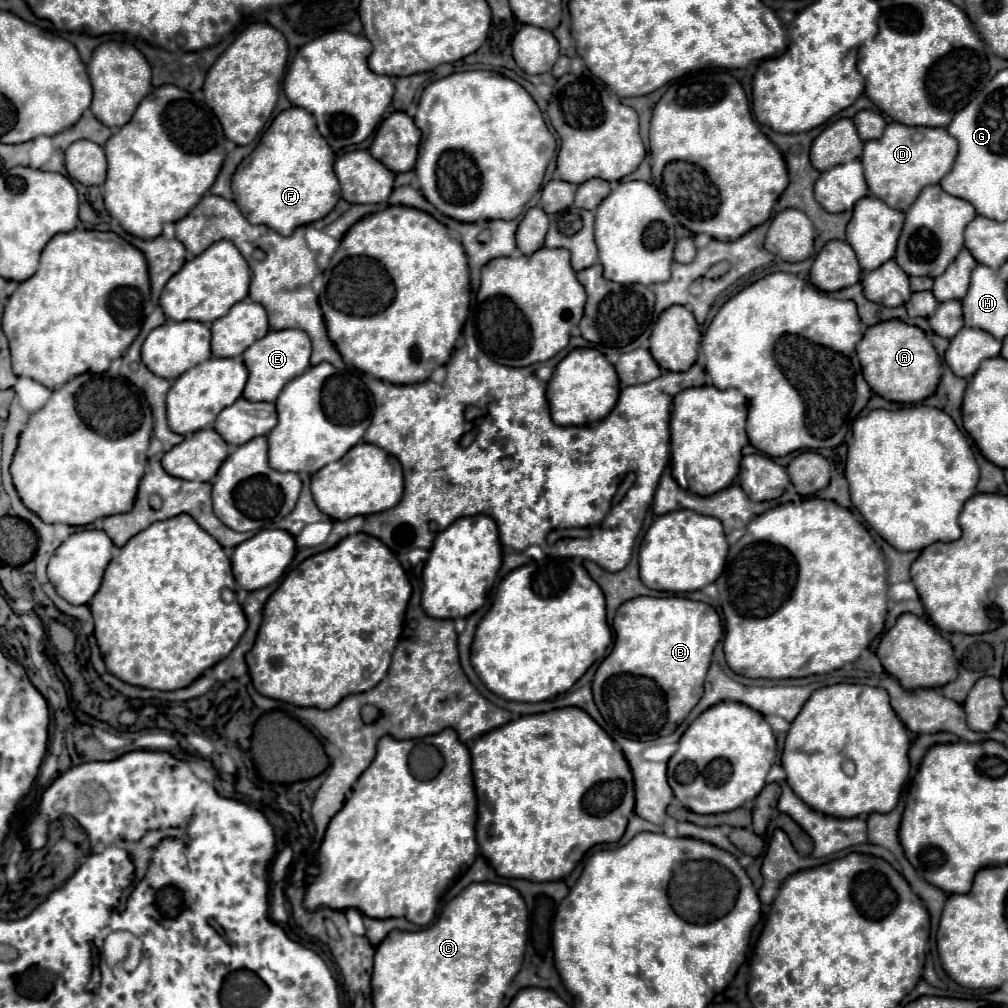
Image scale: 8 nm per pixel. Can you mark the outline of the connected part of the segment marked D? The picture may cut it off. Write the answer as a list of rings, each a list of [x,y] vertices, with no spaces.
[[[891,122],[879,140],[865,142],[861,154],[869,192],[879,200],[885,200],[891,208],[903,212],[915,202],[921,188],[941,182],[941,178],[951,170],[955,158],[957,140],[953,140],[945,128],[905,126],[899,122]]]

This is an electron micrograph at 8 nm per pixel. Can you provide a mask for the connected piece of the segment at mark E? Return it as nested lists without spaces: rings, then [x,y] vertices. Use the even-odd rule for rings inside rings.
[[[269,330],[267,336],[257,340],[243,352],[243,362],[249,370],[243,398],[253,402],[275,402],[281,388],[307,370],[309,356],[311,340],[303,330]]]

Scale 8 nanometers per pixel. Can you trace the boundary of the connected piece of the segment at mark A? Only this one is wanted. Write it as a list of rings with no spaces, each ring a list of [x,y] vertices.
[[[885,320],[869,326],[857,344],[857,356],[871,390],[891,402],[917,404],[935,392],[941,378],[937,350],[919,326],[905,324],[903,320]]]

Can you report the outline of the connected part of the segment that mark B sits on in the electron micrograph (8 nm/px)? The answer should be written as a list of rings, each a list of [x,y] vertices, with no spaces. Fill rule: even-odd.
[[[637,596],[617,608],[613,630],[617,636],[615,646],[599,664],[593,678],[593,698],[601,716],[613,730],[631,740],[655,740],[659,736],[673,734],[703,696],[703,682],[711,664],[713,648],[723,634],[719,614],[711,604],[683,596]]]

